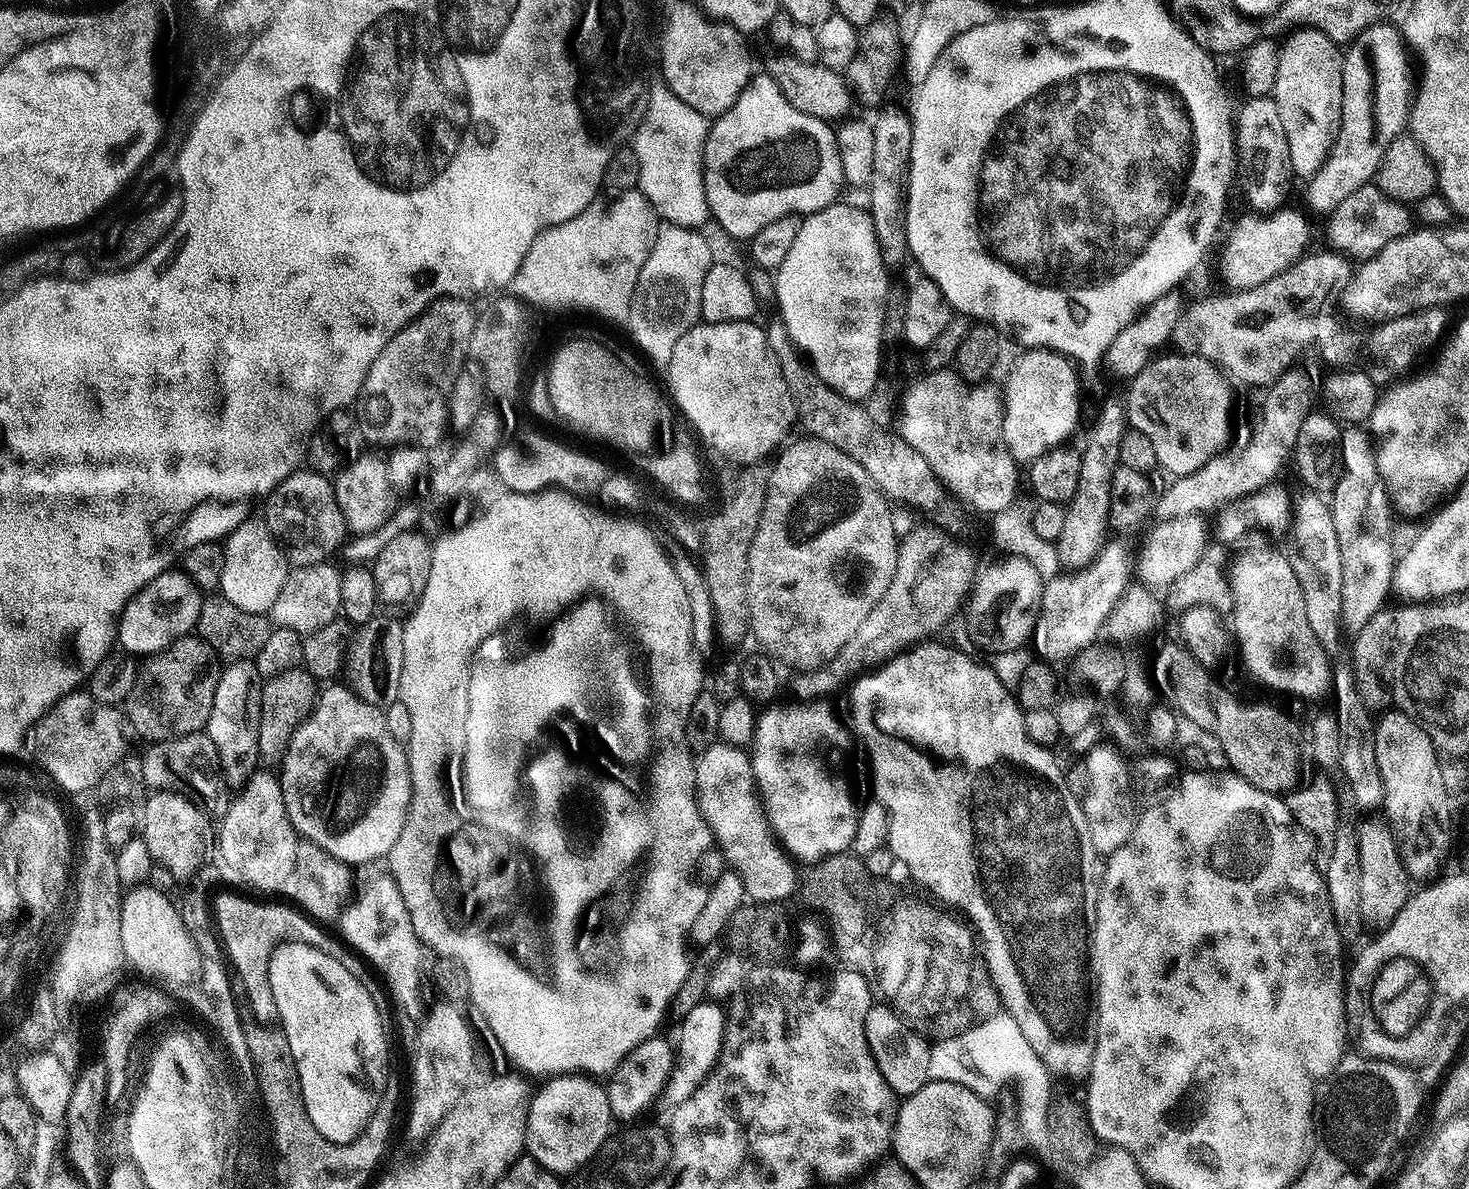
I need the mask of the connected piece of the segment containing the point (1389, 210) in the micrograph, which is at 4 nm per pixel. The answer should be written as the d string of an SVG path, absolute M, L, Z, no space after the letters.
M1375 183L1367 184L1362 190L1354 190L1354 194L1346 198L1346 202L1342 202L1331 212L1330 220L1332 220L1331 247L1349 258L1376 256L1378 250L1386 246L1386 242L1394 242L1394 238L1405 236L1414 228L1413 209L1387 196L1381 188L1376 187Z

